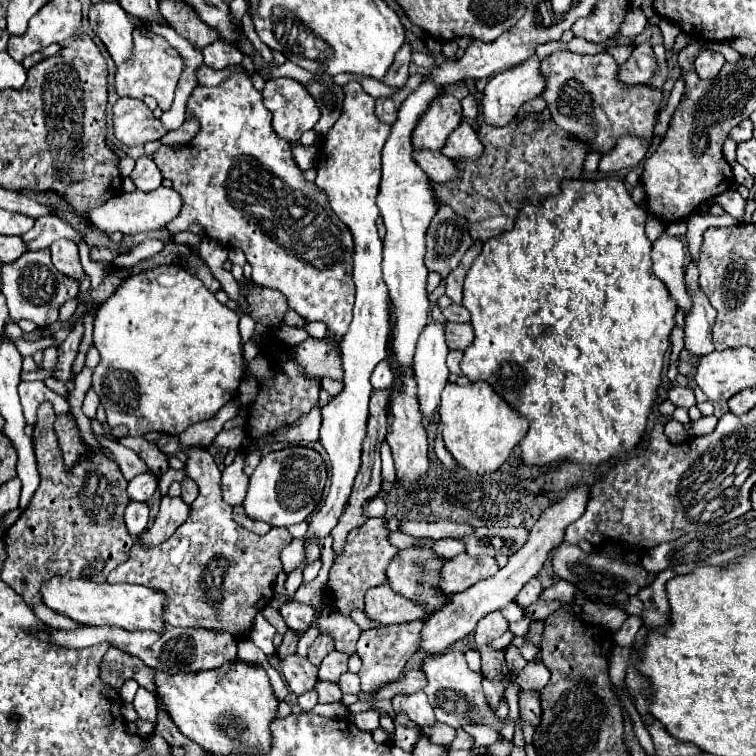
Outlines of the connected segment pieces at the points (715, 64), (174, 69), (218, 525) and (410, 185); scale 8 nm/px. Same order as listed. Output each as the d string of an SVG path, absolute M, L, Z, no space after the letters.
M702 50L702 52L696 56L694 66L696 66L698 76L704 78L704 80L708 80L708 78L712 78L712 76L716 76L716 74L720 72L720 68L724 66L724 62L726 62L726 60L724 60L722 54Z
M138 26L132 34L134 50L132 56L126 64L116 66L114 74L114 90L118 96L130 96L130 98L144 98L146 94L158 100L158 106L162 110L170 110L172 100L174 100L174 90L180 78L180 72L184 68L182 58L178 52L162 38L152 34L146 26Z
M160 436L156 440L156 446L166 454L186 454L187 476L196 480L199 487L198 500L190 504L190 514L188 520L174 532L172 538L168 538L164 544L156 548L142 548L140 542L136 542L130 550L128 562L120 564L114 568L106 582L116 584L116 582L128 582L128 584L140 584L152 590L160 590L166 594L166 612L162 614L162 620L168 622L170 626L182 626L182 628L208 628L208 630L220 630L220 632L232 632L232 636L246 638L256 614L264 610L274 592L272 592L272 582L278 572L282 572L280 564L280 552L284 546L290 544L290 532L286 528L270 528L266 536L258 536L240 524L232 520L232 506L226 504L220 498L220 470L210 456L206 448L190 448L180 444L178 436Z
M430 80L422 82L402 104L398 112L398 120L392 124L390 138L384 144L382 150L382 182L380 192L376 198L376 204L380 208L380 216L386 226L384 236L384 252L382 252L382 270L384 270L384 282L390 292L390 300L394 304L396 312L396 324L392 328L390 346L392 356L402 368L412 366L412 356L416 350L416 340L420 332L424 330L428 322L428 296L426 296L426 278L428 270L424 268L424 236L428 230L428 224L432 222L438 206L434 200L434 194L428 186L428 176L424 176L424 170L412 160L412 128L416 126L416 120L422 116L422 112L428 108L430 100L438 96L442 88L436 88Z

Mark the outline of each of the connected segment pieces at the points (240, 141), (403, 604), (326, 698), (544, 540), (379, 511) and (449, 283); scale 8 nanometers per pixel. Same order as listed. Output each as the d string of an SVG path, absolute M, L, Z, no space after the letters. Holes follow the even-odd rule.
M236 72L230 78L226 78L224 82L220 82L218 86L202 86L198 84L190 97L188 98L188 110L200 120L200 132L188 142L184 144L180 150L172 150L170 146L162 146L156 154L154 154L154 162L160 168L164 178L170 178L174 182L174 190L180 192L184 206L178 214L178 218L174 218L166 230L174 236L182 230L188 230L192 224L200 224L200 228L206 232L208 238L216 240L218 244L226 246L226 248L240 248L246 254L246 260L252 266L252 280L260 286L268 286L268 288L276 288L280 290L286 300L288 306L292 310L296 310L300 316L304 316L306 320L322 320L328 324L328 334L336 334L342 338L342 334L348 330L348 324L352 322L352 276L348 276L348 256L352 256L352 238L348 236L348 228L344 228L344 224L340 224L338 216L332 212L332 208L328 208L328 198L324 196L324 192L320 192L312 182L306 182L302 178L302 170L294 164L292 160L292 144L284 144L284 140L280 140L270 126L270 112L264 108L262 104L262 94L252 86L250 76L244 72ZM296 208L302 208L302 214L296 216Z
M388 584L370 588L364 596L364 602L366 618L384 626L412 622L426 614L418 604L412 604L410 600L404 600L400 594L394 594L392 588L388 588Z
M316 682L314 690L318 694L318 702L320 704L324 704L324 702L338 702L342 698L340 688L336 688L336 684L332 684L332 682Z
M578 486L578 488L572 488L562 500L554 502L548 510L544 510L542 516L538 518L538 522L532 526L528 542L516 554L510 556L510 560L508 560L508 564L504 568L500 568L492 578L482 580L480 584L474 584L472 588L454 594L450 598L450 602L426 622L424 632L422 632L420 650L426 652L426 654L446 652L448 646L452 646L456 640L462 640L470 632L474 632L478 620L482 620L486 614L490 614L494 610L500 610L508 602L512 602L514 596L516 596L516 592L520 592L520 588L530 578L534 578L538 574L538 570L542 568L542 564L548 558L550 550L564 540L566 526L572 524L574 520L578 520L584 514L586 504L588 504L588 496L590 496L590 488L588 486Z
M372 498L372 500L368 502L368 508L364 508L364 512L368 512L368 518L372 518L372 516L384 516L384 512L386 512L386 502L380 500L380 498Z
M454 269L446 279L446 292L445 294L449 296L454 303L462 304L463 298L463 283L465 279L466 272L458 272Z

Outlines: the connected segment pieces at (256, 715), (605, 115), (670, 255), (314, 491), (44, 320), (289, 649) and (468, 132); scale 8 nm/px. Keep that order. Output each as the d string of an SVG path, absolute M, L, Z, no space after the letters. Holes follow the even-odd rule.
M234 660L234 664L214 670L202 670L194 674L154 674L158 706L172 718L178 730L194 740L198 746L212 754L248 754L268 752L270 722L274 720L278 702L272 694L270 680L260 664L246 664ZM228 726L240 726L242 734L228 736Z
M554 52L542 60L540 70L546 78L546 92L542 98L548 102L552 120L568 134L588 142L592 152L610 152L616 138L622 134L634 134L648 140L654 138L652 128L662 92L652 90L650 86L626 86L618 82L618 64L610 54L600 52L582 56L574 52Z
M666 228L652 244L652 262L654 262L652 266L654 274L666 284L676 304L684 308L684 312L688 312L692 302L688 302L684 284L684 262L686 262L684 246L676 236L668 236Z
M288 446L278 452L268 452L248 482L244 512L250 520L262 520L270 526L292 526L308 520L322 500L326 484L326 464L322 456L310 448Z
M30 250L24 252L24 256L20 256L16 262L2 264L2 294L6 296L10 318L14 322L26 318L32 320L38 328L50 328L58 322L58 308L66 300L76 298L78 292L80 288L76 280L56 270L48 250Z
M288 628L288 632L286 632L284 638L282 638L282 644L280 644L280 648L278 648L278 654L282 654L282 656L294 654L294 652L296 652L296 644L298 644L298 640L300 640L300 634Z
M460 122L460 126L448 136L444 148L440 150L448 158L476 158L482 152L482 144L476 136L476 130L468 122Z

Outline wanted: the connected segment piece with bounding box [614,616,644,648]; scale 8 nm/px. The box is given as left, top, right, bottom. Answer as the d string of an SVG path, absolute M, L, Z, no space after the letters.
M628 616L626 622L622 624L622 628L620 628L620 630L616 632L616 636L614 636L616 644L618 644L618 646L628 646L628 648L632 648L634 640L636 640L636 632L640 630L642 624L644 624L644 622L640 620L640 616Z

